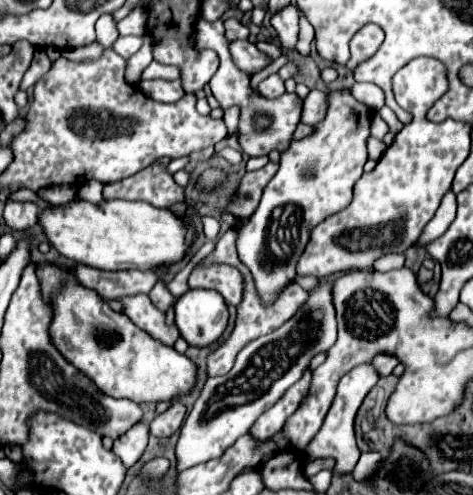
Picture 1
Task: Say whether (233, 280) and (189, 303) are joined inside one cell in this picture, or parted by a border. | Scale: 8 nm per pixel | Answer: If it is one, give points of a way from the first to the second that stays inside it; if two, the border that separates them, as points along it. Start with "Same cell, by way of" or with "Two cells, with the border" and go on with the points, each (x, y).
Two cells, with the border (190, 288), (214, 289), (215, 291), (221, 293), (221, 295), (225, 298), (225, 301), (228, 303), (228, 305)

